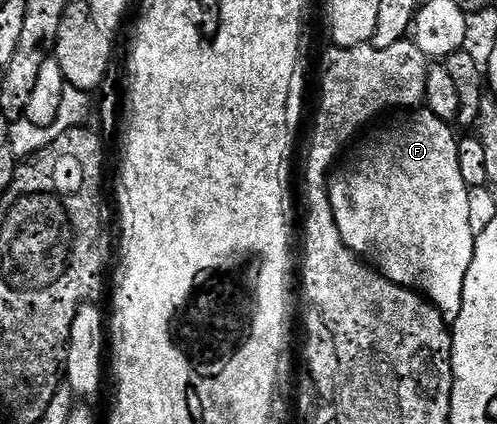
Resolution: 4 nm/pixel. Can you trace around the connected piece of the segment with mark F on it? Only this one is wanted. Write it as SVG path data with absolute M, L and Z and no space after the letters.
M413 111L406 117L409 117L406 121L382 133L371 134L369 141L362 143L361 150L330 176L327 188L333 222L352 253L391 283L420 293L440 311L446 323L452 323L459 319L463 307L463 283L476 243L470 226L470 188L463 183L459 171L459 137L453 134L454 126L450 122L428 111Z

